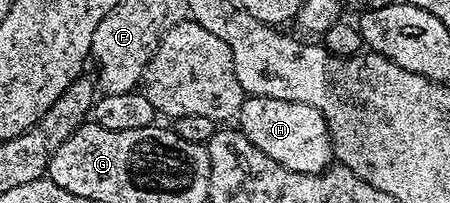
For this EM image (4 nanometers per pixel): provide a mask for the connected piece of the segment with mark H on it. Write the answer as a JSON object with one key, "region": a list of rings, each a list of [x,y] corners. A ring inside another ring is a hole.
{"region":[[[245,96],[238,114],[240,132],[258,147],[274,163],[282,163],[290,171],[321,173],[333,164],[332,136],[324,116],[306,103],[294,103],[290,99]]]}

